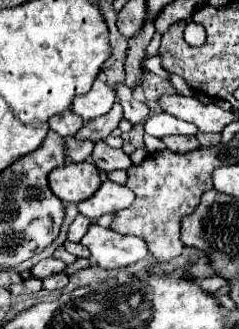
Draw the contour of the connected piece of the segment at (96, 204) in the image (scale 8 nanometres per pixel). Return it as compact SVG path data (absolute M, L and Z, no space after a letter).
M106 179L90 199L78 203L78 211L90 221L96 221L100 215L116 213L124 207L130 207L132 201L134 201L134 193L126 185L118 185Z

